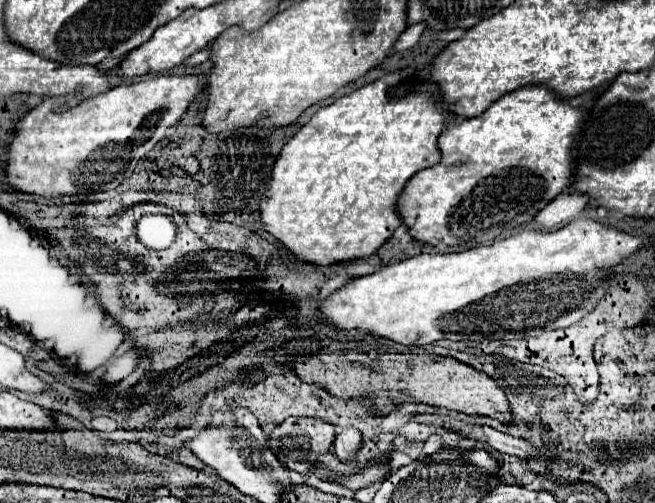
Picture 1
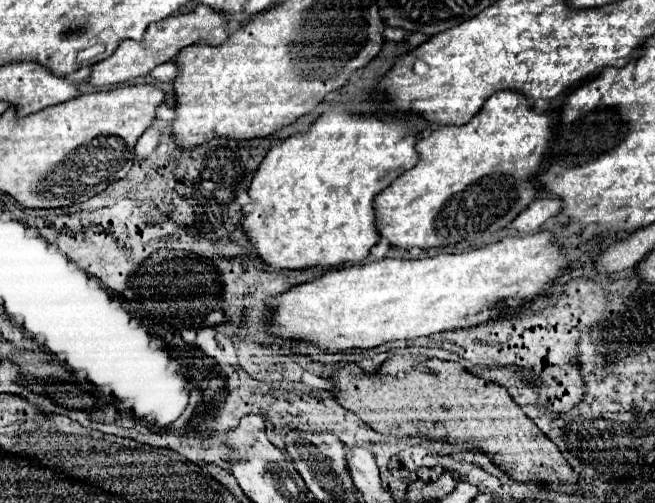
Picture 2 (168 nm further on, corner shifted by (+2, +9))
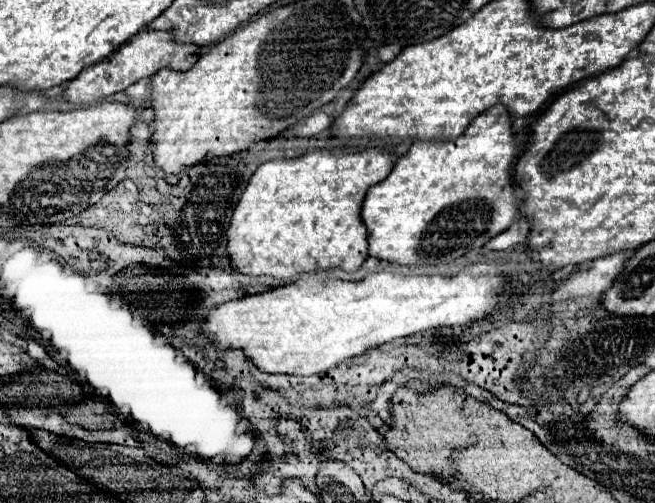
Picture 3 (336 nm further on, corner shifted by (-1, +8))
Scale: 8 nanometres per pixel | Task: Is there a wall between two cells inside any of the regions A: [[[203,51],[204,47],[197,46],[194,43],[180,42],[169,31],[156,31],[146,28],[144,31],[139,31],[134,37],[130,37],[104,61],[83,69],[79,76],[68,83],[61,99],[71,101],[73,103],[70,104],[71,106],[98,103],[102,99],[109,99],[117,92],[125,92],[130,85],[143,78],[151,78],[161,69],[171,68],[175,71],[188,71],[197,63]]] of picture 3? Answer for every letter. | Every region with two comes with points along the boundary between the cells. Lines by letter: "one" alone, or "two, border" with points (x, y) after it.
A: one

